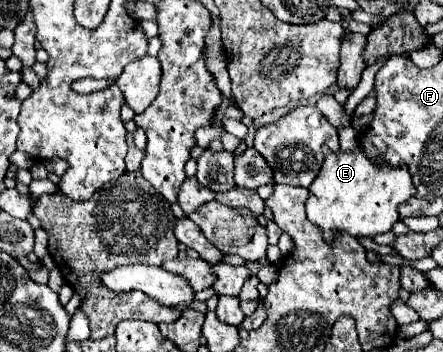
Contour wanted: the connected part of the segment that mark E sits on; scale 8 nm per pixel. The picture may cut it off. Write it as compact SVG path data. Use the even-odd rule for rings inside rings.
M360 147L352 149L352 151L324 151L324 165L320 169L320 173L316 175L316 179L312 181L312 185L308 187L310 195L306 199L306 215L310 219L310 223L314 223L316 227L320 227L322 237L326 243L334 243L336 241L336 233L348 233L352 237L374 237L378 233L388 233L392 231L392 225L398 221L398 205L408 201L412 197L412 193L416 191L412 185L412 177L408 167L402 163L398 167L376 167Z

